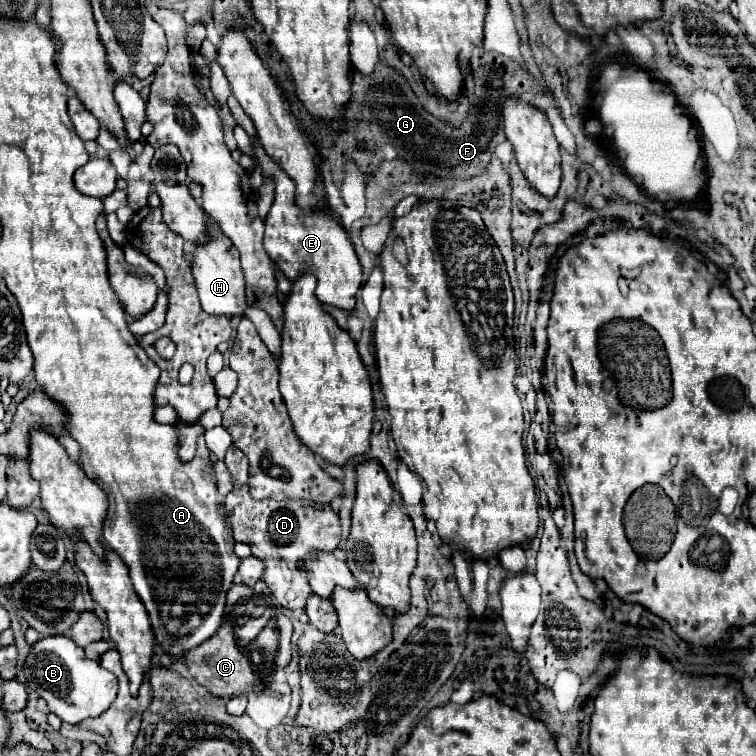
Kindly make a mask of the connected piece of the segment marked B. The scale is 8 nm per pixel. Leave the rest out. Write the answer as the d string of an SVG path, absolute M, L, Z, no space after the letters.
M65 634L43 636L31 646L31 652L23 666L27 686L37 692L53 714L57 714L67 724L79 724L87 718L101 716L115 700L117 678L99 666L99 662L89 660L81 646L77 646Z

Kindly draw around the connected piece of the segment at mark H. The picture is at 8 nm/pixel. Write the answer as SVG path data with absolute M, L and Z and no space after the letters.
M209 220L207 226L211 226L211 238L207 238L203 246L195 246L195 250L189 256L201 306L207 314L243 316L247 308L247 300L245 300L245 280L239 266L239 252L235 250L233 242L219 230L217 222Z

